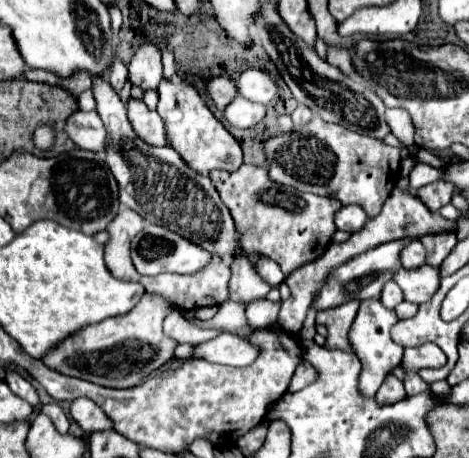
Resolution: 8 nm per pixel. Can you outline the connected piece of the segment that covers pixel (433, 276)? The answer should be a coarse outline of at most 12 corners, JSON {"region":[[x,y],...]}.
{"region":[[437,267],[401,269],[395,283],[407,301],[421,305],[435,295]]}

